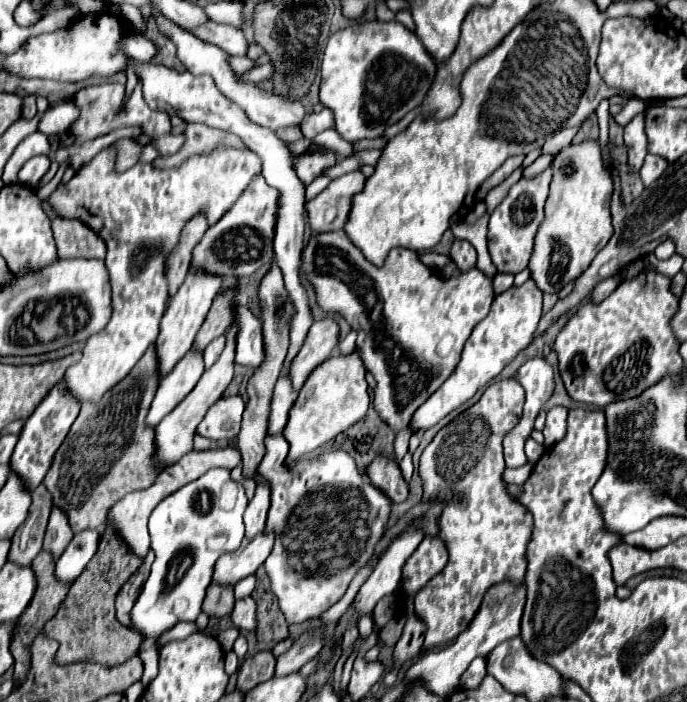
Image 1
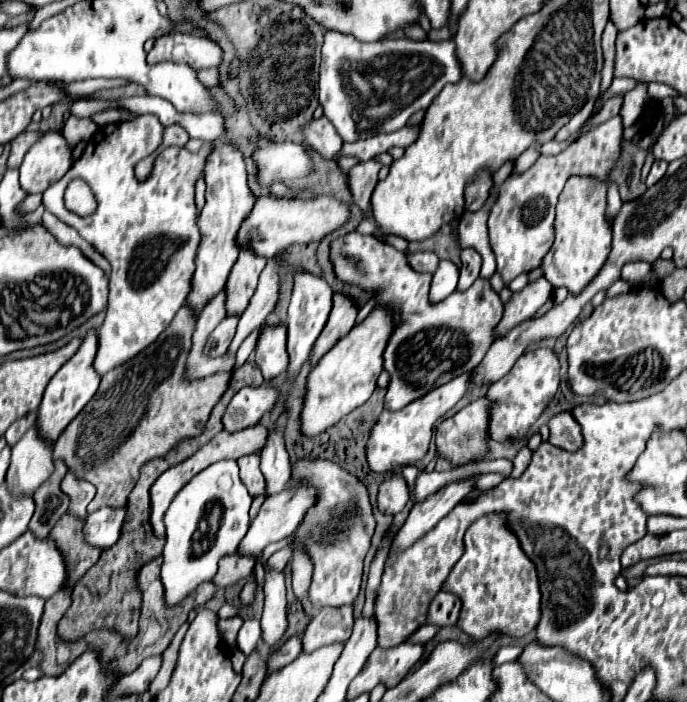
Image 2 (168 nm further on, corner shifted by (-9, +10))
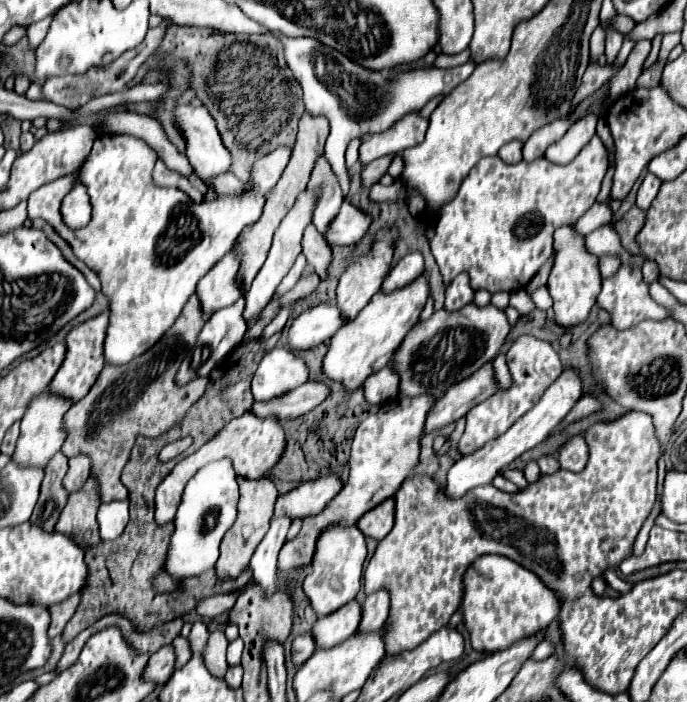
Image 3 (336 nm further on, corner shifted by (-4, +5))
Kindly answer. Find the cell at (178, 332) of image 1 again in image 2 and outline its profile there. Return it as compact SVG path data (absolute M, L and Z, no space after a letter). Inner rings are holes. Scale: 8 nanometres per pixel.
M222 145L216 147L206 163L204 169L206 179L206 205L200 211L198 227L202 233L202 241L196 253L196 271L192 277L192 289L186 297L186 307L194 317L200 315L200 311L208 305L210 297L216 297L218 291L224 289L226 279L230 275L230 269L234 267L238 259L238 245L236 245L236 231L242 219L250 213L254 205L252 191L246 183L246 165L242 159L242 153L234 145Z

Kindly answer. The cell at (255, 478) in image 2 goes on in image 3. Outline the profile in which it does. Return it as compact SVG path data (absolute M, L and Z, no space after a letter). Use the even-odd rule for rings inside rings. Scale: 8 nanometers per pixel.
M239 478L239 486L241 486L241 500L239 500L237 520L229 528L229 534L225 534L221 542L221 556L215 564L219 578L237 578L237 574L241 574L249 566L253 550L269 530L269 520L273 516L273 508L277 500L277 488L269 478L259 478L259 480Z

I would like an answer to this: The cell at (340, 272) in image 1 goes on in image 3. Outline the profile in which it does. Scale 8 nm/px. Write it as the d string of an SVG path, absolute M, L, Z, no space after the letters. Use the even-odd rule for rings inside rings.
M467 304L459 312L435 312L427 322L417 322L395 352L395 370L401 376L401 394L405 396L441 396L447 388L469 378L499 354L511 326L505 312L493 304L477 308Z

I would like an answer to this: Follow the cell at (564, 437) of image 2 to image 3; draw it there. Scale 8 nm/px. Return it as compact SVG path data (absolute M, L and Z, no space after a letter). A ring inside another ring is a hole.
M581 436L571 438L561 450L559 450L559 464L563 470L569 472L581 472L587 464L589 452L587 452L587 444Z

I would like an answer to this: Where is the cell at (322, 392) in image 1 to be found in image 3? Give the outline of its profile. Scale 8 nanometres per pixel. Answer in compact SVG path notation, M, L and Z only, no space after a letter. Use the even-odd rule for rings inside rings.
M421 274L413 282L393 292L377 292L371 302L357 314L357 318L349 320L341 330L333 336L329 352L323 360L323 370L331 380L343 382L347 392L363 386L365 378L377 370L381 370L393 358L397 346L403 342L405 334L417 324L419 314L429 298L429 278Z

